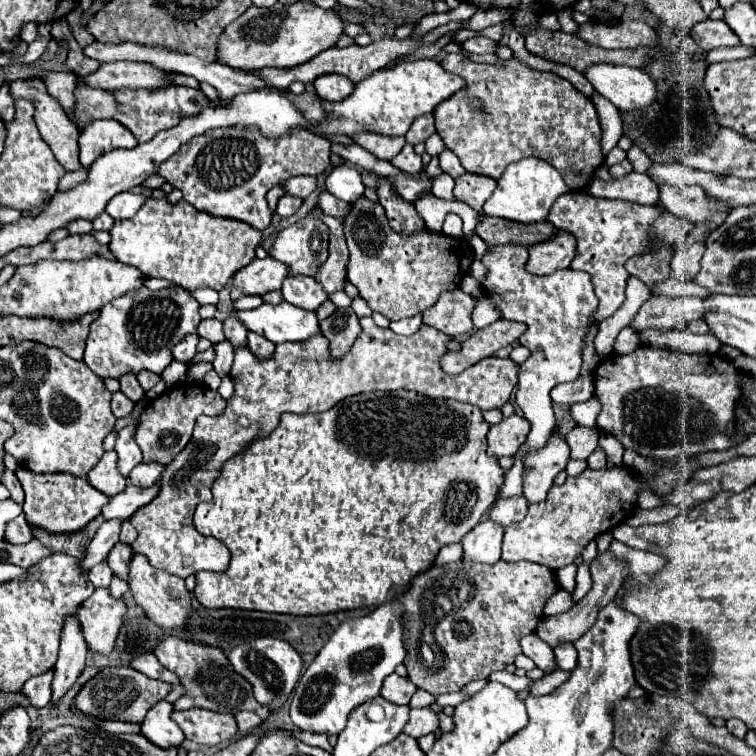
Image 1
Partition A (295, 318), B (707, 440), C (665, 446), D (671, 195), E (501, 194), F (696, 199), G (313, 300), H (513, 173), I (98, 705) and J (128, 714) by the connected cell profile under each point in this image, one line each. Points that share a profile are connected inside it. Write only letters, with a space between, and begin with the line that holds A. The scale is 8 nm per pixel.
A
B C
D F
E H
G
I J

